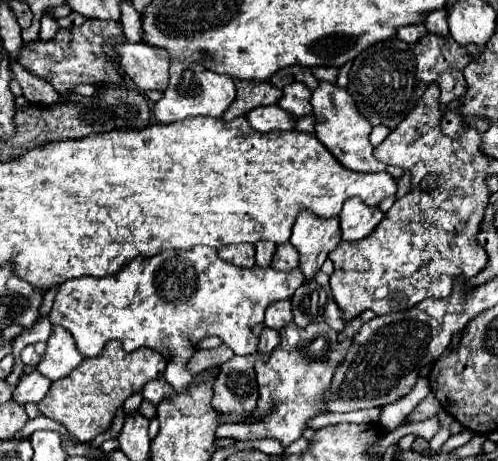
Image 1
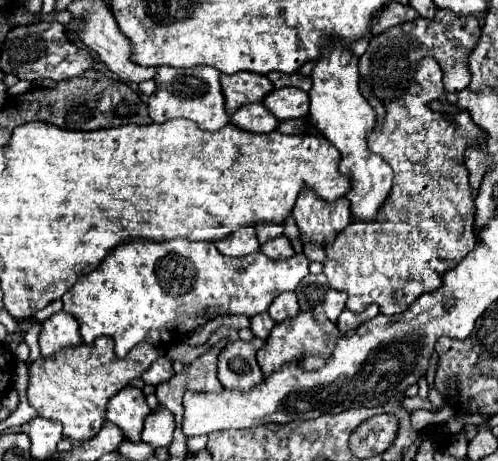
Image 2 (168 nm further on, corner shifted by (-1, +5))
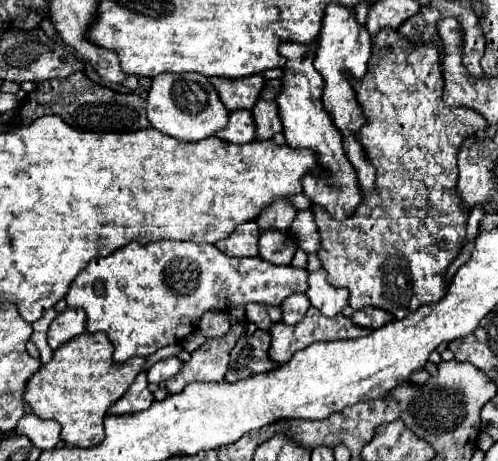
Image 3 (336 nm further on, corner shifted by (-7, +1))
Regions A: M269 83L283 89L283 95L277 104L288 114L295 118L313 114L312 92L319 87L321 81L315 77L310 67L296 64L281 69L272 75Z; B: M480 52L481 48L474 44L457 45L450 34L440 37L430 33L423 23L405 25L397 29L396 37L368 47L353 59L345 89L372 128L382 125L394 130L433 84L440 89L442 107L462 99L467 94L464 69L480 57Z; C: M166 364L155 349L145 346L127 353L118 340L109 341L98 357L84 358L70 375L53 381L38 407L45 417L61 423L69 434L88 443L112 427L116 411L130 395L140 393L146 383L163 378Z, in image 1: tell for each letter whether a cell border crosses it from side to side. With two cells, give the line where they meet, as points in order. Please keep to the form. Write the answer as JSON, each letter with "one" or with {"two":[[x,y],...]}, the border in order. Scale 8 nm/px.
{"A":{"two":[[282,88],[286,84],[298,81],[311,92]]},"B":{"two":[[428,32],[413,43],[402,40],[398,36],[396,37]]},"C":"one"}

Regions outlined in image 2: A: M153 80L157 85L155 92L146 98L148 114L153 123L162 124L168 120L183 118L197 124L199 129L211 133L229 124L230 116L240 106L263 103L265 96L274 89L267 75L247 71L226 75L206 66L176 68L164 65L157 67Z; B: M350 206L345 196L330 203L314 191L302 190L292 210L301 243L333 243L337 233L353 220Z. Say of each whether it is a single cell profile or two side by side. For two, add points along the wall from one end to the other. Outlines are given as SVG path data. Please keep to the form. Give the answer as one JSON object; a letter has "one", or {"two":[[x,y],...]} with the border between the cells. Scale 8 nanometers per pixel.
{"A":{"two":[[220,73],[218,80],[224,98],[224,109],[229,116]]},"B":"one"}

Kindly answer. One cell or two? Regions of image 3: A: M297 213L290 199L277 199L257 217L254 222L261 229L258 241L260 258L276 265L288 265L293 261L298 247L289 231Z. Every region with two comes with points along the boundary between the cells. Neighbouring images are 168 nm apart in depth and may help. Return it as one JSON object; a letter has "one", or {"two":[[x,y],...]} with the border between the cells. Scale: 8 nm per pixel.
{"A":{"two":[[261,231],[277,230],[288,233]]}}

